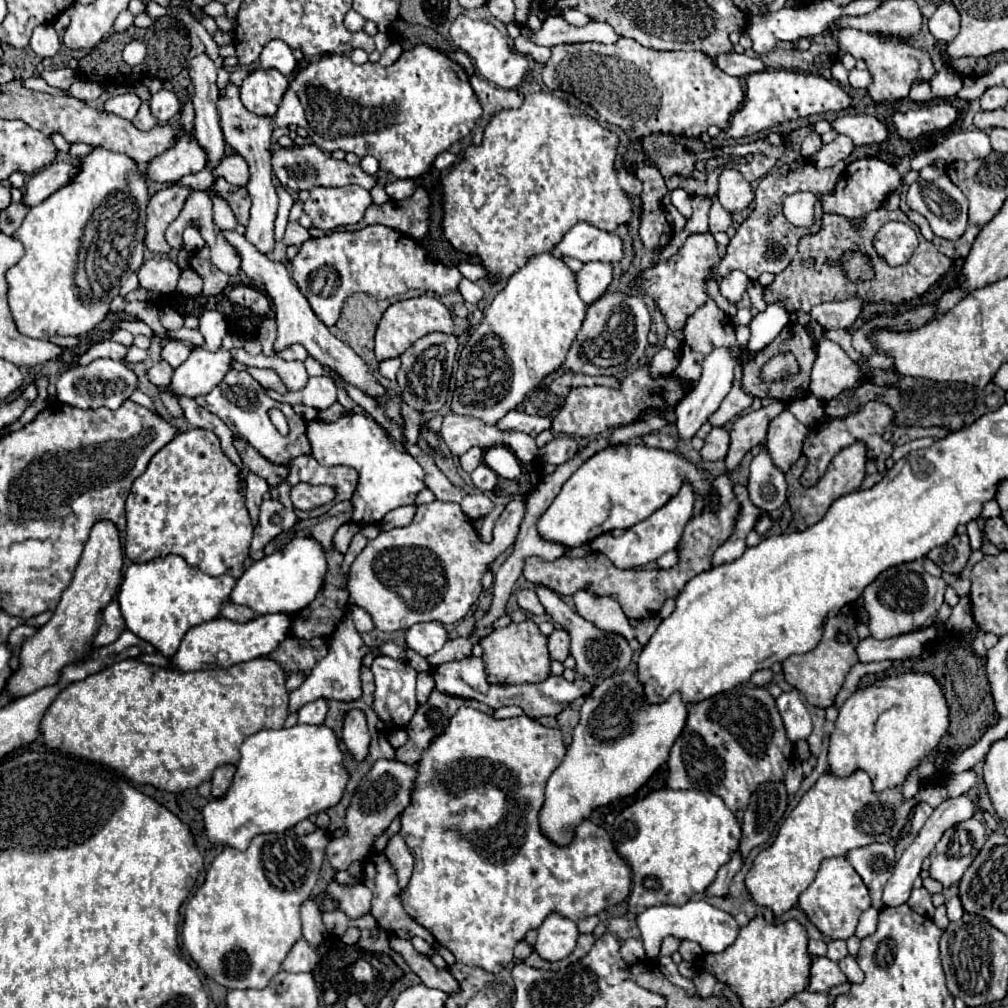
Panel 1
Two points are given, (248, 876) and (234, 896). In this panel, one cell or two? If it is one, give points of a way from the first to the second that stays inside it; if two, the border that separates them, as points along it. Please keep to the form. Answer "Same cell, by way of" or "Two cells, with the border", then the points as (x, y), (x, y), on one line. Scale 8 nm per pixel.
Same cell, by way of (248, 892)

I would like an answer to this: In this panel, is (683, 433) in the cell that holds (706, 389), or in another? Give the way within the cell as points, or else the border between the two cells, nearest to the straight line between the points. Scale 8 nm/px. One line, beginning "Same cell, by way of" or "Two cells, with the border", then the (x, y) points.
Same cell, by way of (682, 412)

